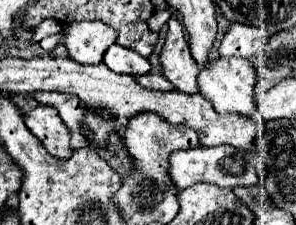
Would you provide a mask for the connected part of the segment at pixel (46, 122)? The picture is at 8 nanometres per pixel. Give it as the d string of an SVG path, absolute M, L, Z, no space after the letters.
M37 106L25 116L27 128L41 140L41 144L49 150L49 154L57 158L69 158L71 156L71 144L69 144L69 130L63 126L63 120L59 114L55 114L53 106Z

